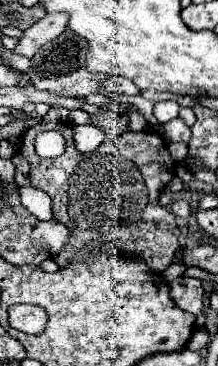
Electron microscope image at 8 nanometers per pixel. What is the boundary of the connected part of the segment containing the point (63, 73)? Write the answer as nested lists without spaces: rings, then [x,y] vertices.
[[[63,32],[57,40],[49,42],[47,46],[43,46],[35,56],[33,56],[33,66],[27,72],[31,76],[31,84],[37,90],[47,90],[47,92],[55,92],[59,96],[67,96],[67,98],[83,98],[89,94],[103,94],[103,82],[105,82],[105,74],[97,74],[97,72],[89,72],[85,68],[85,56],[87,56],[87,42],[71,32]]]

